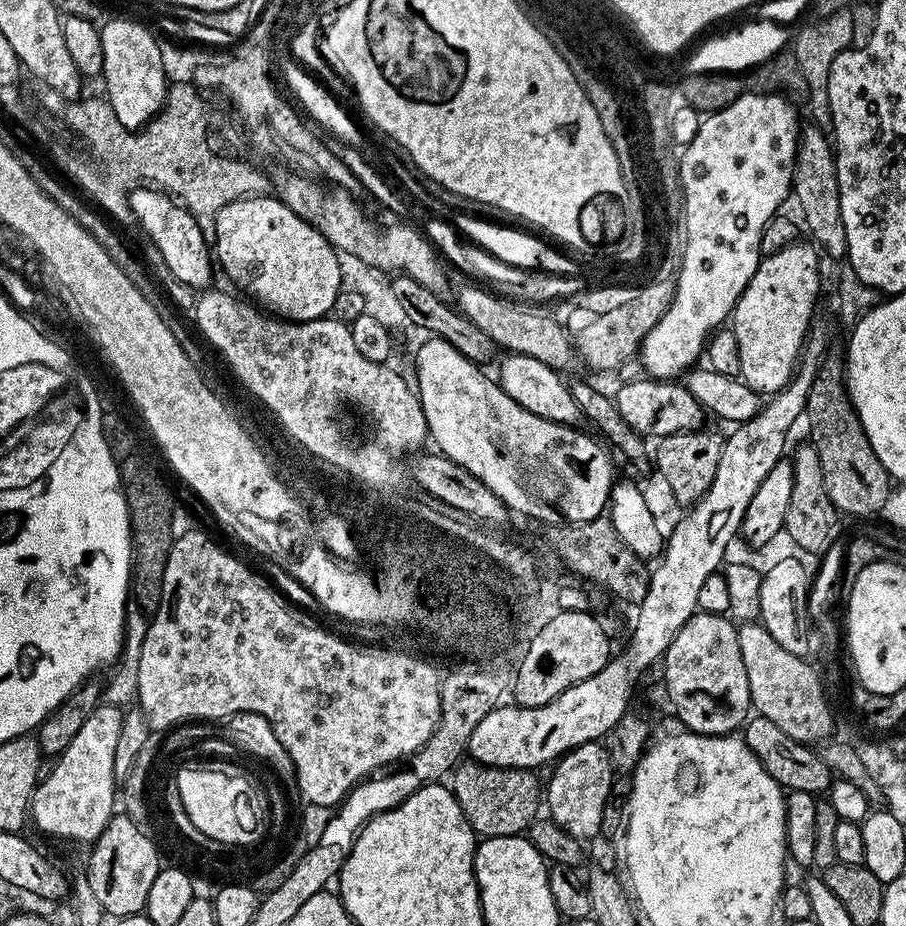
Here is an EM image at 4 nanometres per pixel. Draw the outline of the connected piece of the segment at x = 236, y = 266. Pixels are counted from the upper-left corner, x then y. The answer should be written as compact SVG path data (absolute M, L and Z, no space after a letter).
M275 195L246 197L230 202L217 214L216 228L214 260L219 271L221 268L242 291L249 292L253 301L261 300L256 302L269 313L288 322L319 320L331 313L328 311L335 306L336 299L342 296L336 249L319 230L298 218L294 210L287 208Z

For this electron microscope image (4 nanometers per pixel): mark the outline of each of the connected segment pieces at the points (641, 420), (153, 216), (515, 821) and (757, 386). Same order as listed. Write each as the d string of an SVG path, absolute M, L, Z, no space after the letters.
M643 378L644 380L632 380L624 384L614 393L614 401L618 414L625 419L626 425L643 438L661 438L674 435L678 432L691 432L699 429L705 422L705 409L690 394L690 390L683 383L670 380L657 380L655 378Z
M141 186L133 189L128 199L132 208L135 223L149 236L151 247L161 252L165 266L169 268L174 280L186 284L195 290L209 287L214 272L214 260L210 255L210 244L203 240L202 230L187 207L175 208L173 197L152 186Z
M470 758L461 761L458 766L456 766L453 774L451 775L450 780L450 787L455 794L455 798L458 801L459 805L462 806L463 816L467 818L467 822L473 828L473 831L479 837L483 839L488 839L490 837L504 837L504 836L514 836L514 835L521 835L525 833L532 822L537 819L539 815L539 808L542 808L542 799L544 796L544 790L542 787L542 782L540 784L537 776L539 776L533 769L528 768L498 768L498 767L490 767L486 764L480 764Z
M797 242L786 246L786 250L778 250L778 254L763 257L730 317L731 323L736 323L738 354L742 354L739 379L761 394L781 392L792 381L804 341L814 323L812 315L820 296L822 256L808 244Z

